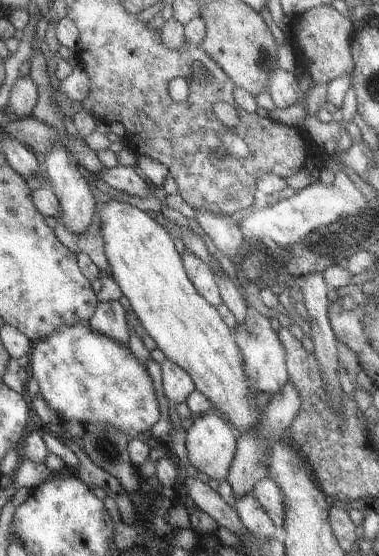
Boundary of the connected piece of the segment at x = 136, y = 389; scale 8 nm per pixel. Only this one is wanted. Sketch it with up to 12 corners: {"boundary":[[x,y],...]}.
{"boundary":[[87,321],[31,342],[28,377],[69,433],[160,419],[127,346]]}

